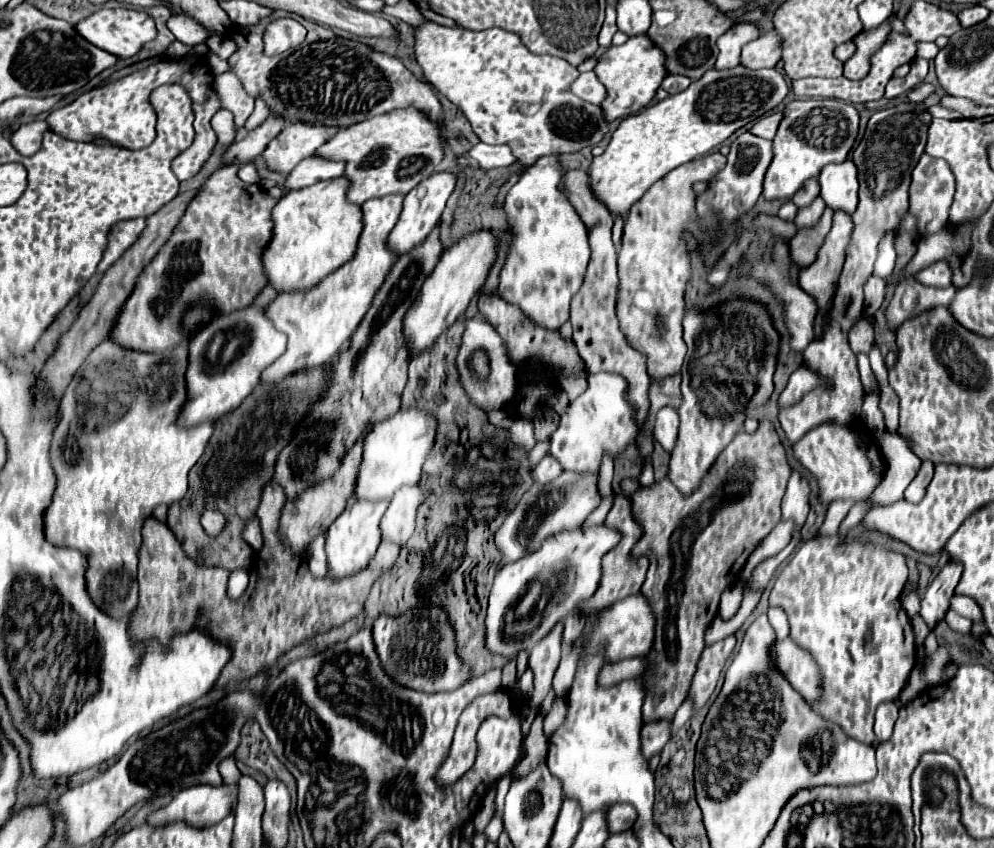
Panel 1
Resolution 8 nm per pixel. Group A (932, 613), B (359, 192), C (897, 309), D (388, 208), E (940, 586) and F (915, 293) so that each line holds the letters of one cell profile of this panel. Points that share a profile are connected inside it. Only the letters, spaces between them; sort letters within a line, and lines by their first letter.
A E
B
C F
D

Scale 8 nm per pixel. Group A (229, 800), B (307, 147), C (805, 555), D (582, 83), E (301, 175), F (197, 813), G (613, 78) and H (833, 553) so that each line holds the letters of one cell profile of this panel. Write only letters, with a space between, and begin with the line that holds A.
A F
B
C H
D
E
G

